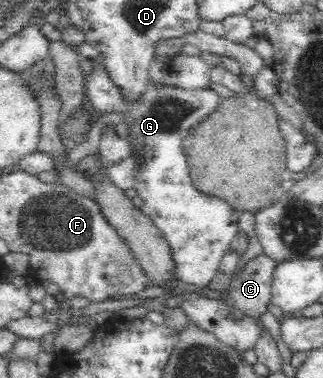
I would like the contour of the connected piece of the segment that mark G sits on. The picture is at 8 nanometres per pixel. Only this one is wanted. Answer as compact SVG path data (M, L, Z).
M95 60L85 79L86 104L90 111L100 115L118 113L128 129L130 157L107 166L107 177L118 188L136 189L144 203L141 211L150 217L169 245L175 278L196 286L207 286L218 273L221 258L230 249L232 238L239 229L241 213L219 197L194 187L182 143L188 129L218 105L220 95L210 87L184 89L162 83L157 78L147 79L142 93L132 100L124 96L122 88L114 84L110 76L104 63Z

